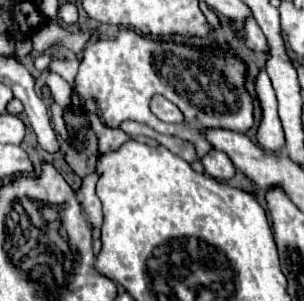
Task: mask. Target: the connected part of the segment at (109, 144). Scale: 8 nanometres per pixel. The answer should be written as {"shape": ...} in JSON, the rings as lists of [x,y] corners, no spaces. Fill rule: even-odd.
{"shape":[[[91,118],[91,124],[93,124],[93,130],[99,138],[99,154],[105,154],[105,152],[113,152],[117,148],[121,148],[121,144],[133,140],[129,134],[125,134],[123,130],[119,128],[105,128],[103,124],[99,124],[95,118]]]}

